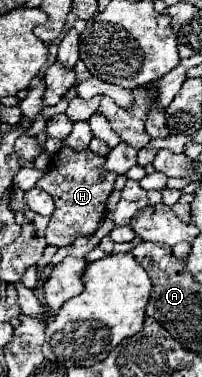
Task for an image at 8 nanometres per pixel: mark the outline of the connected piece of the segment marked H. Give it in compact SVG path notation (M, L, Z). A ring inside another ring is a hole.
M63 147L45 175L37 181L37 187L47 191L55 201L55 213L51 215L51 221L47 225L45 237L47 245L55 247L67 247L77 237L91 237L99 225L105 219L105 203L109 193L113 191L113 183L117 179L117 173L111 173L105 169L105 157L93 153L91 149L85 151L73 151L71 147Z

